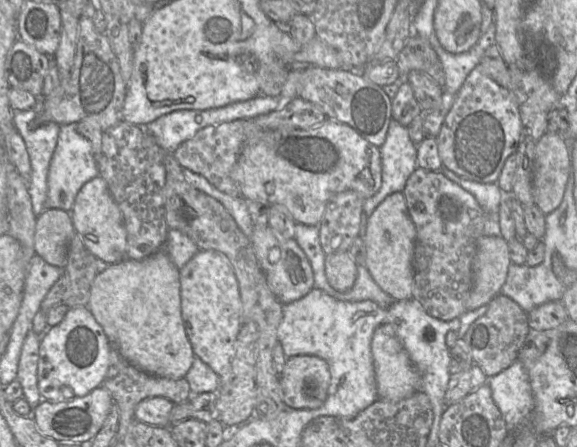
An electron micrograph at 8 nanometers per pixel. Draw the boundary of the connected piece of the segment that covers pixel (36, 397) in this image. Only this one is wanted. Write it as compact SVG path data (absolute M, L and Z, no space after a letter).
M30 330L26 335L20 354L16 380L23 389L23 398L34 410L44 399L38 389L38 361L41 335Z

